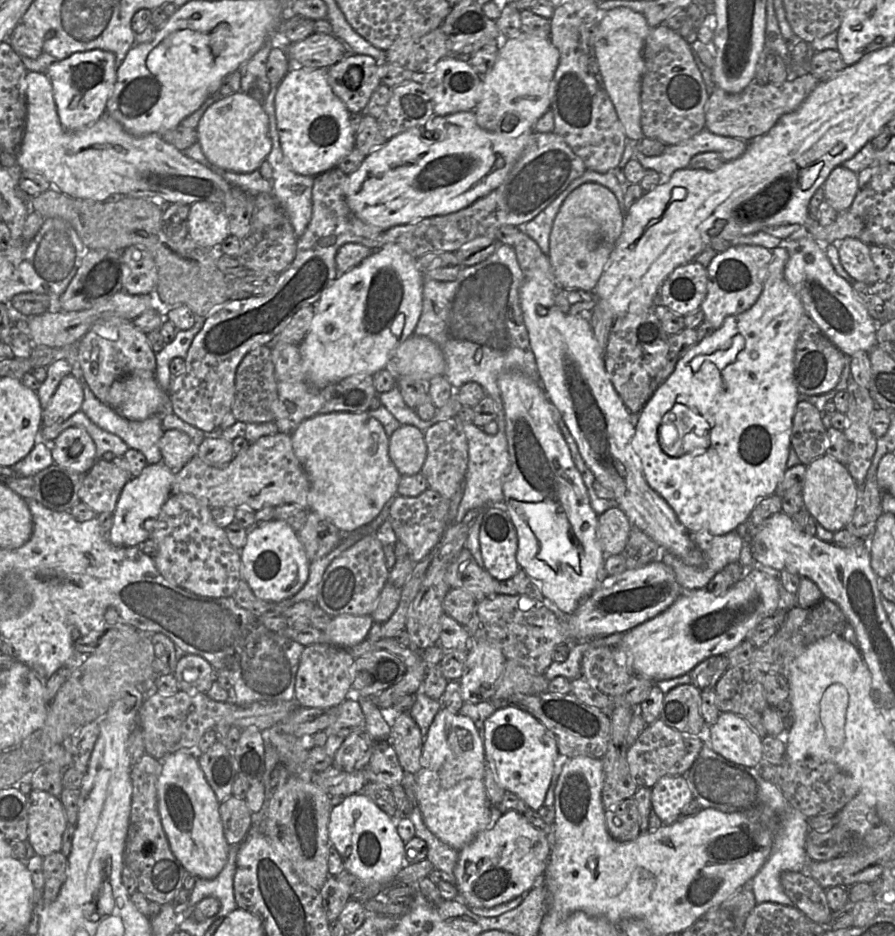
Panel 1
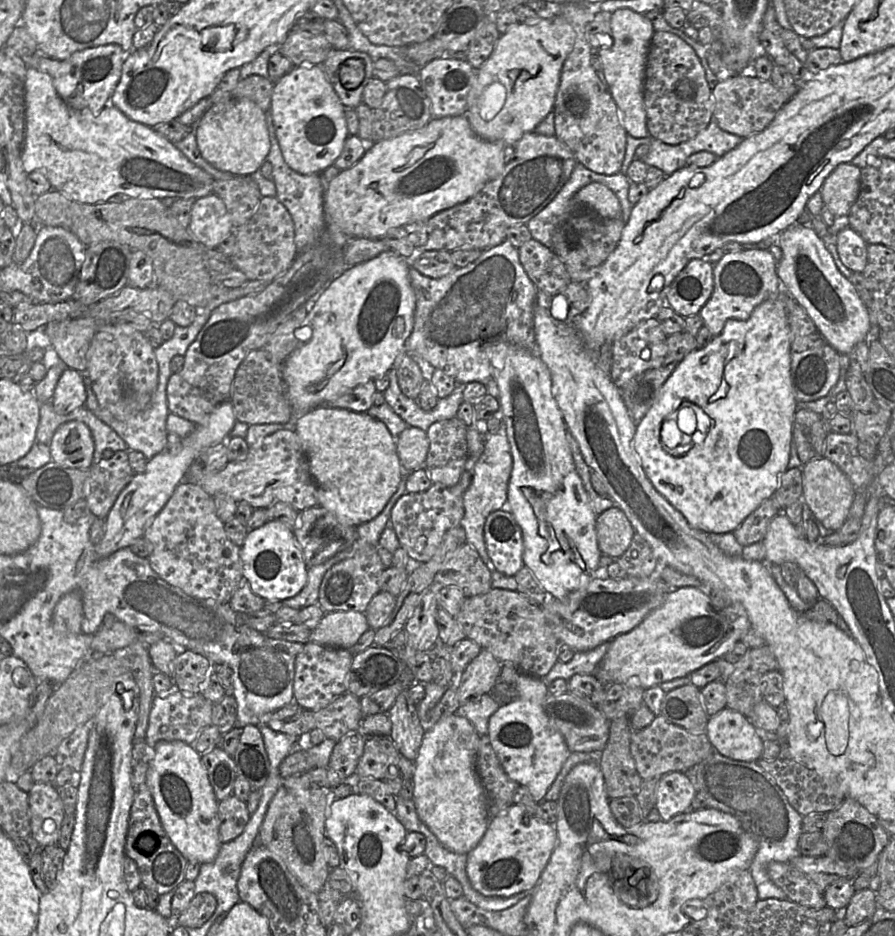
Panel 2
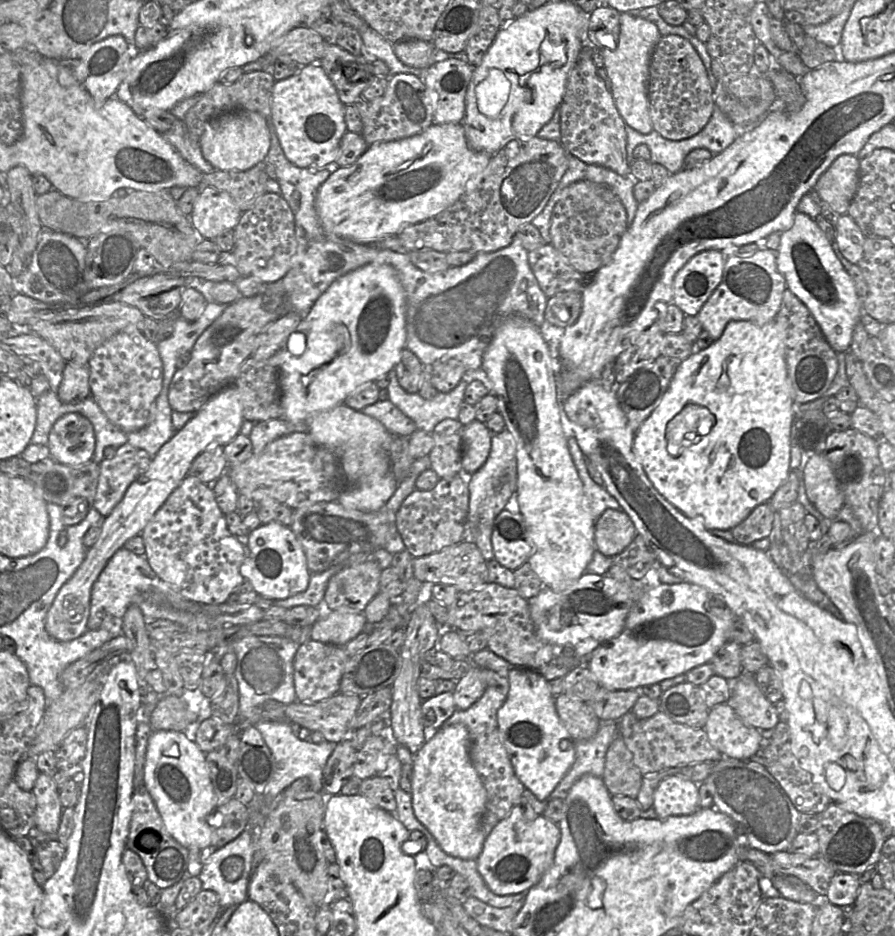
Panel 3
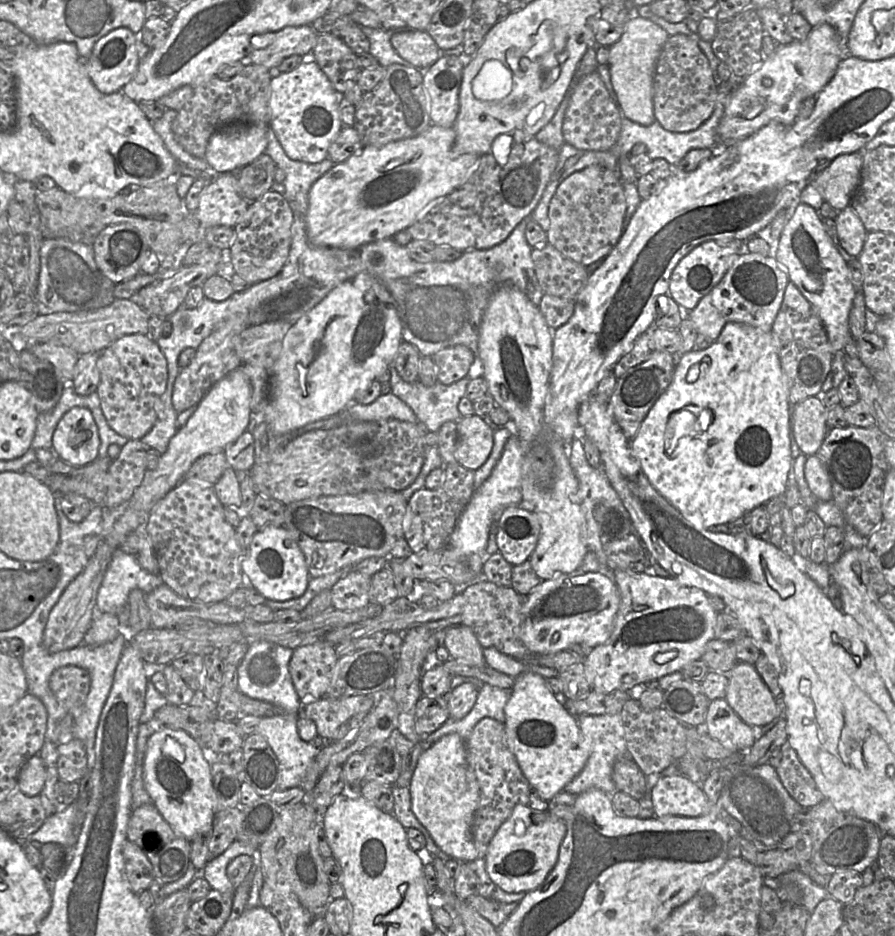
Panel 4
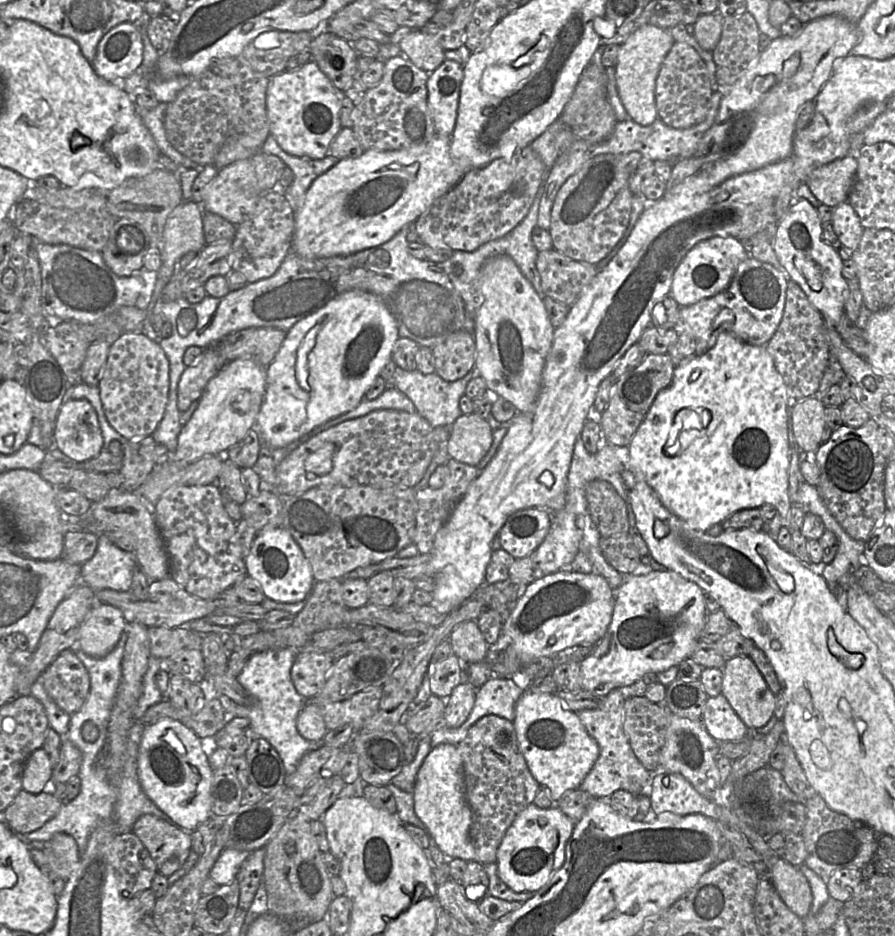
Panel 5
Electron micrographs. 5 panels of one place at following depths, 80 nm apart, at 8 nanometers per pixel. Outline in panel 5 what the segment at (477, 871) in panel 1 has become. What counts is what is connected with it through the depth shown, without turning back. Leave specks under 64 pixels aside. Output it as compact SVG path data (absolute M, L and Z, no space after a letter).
M557 802L547 809L531 803L522 810L507 830L497 851L497 872L500 879L515 892L537 892L563 865L565 846L572 835L575 822L566 816L558 807Z

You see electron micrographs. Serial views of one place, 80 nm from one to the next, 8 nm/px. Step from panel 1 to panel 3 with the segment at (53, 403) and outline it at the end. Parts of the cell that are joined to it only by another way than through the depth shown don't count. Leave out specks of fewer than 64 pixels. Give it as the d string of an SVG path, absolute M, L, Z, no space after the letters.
M67 362L58 387L58 398L62 403L75 404L91 395L90 370L87 364Z

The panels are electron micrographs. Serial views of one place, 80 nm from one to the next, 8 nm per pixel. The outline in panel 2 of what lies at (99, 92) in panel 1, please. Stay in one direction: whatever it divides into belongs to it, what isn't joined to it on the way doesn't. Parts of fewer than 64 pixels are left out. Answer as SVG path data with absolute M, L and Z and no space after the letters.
M107 44L75 52L65 60L55 60L39 53L22 58L27 67L51 76L57 94L69 107L76 110L88 108L93 115L98 115L110 102L128 53L117 44Z

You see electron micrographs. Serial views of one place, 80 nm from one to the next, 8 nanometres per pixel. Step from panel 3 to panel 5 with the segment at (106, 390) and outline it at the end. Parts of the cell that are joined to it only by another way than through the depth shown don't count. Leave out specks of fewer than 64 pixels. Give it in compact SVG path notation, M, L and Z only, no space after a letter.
M123 332L111 345L98 384L109 424L130 440L150 436L163 418L168 401L169 361L155 341L142 332Z

